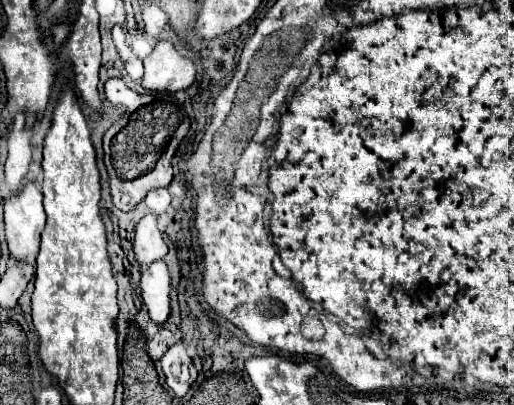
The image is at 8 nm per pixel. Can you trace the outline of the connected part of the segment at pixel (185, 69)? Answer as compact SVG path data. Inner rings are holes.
M161 40L143 60L143 66L143 86L155 92L187 90L197 78L197 68L193 60L179 54L171 40Z

